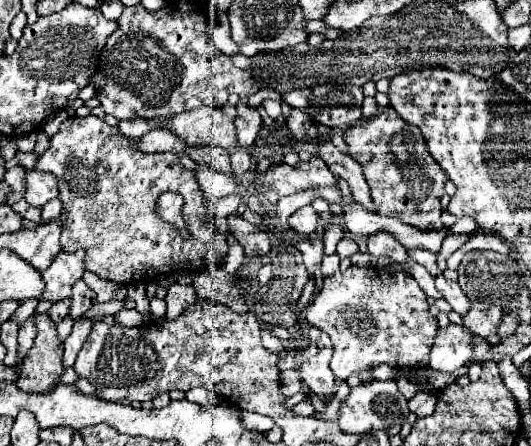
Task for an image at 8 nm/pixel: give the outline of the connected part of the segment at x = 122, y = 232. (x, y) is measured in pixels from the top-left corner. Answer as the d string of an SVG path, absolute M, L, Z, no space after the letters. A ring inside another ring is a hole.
M73 116L73 118L67 118L59 132L51 138L51 148L39 158L37 162L37 170L45 170L45 172L51 172L55 174L57 182L59 182L59 200L63 202L63 210L61 210L61 228L63 228L63 234L61 234L61 246L65 252L73 254L77 250L87 250L87 258L85 258L85 268L93 274L97 274L99 278L103 280L113 280L113 282L121 282L121 284L131 284L131 282L149 282L149 280L155 280L159 278L161 274L169 274L169 272L195 272L195 270L201 270L201 268L211 268L211 266L221 266L223 264L223 258L227 256L227 238L225 234L219 232L219 228L213 224L213 218L215 218L215 210L209 208L209 202L207 202L207 194L203 190L203 186L197 182L195 174L191 170L183 170L181 164L179 164L179 156L173 154L173 152L161 152L161 154L145 154L141 150L135 150L135 144L139 140L137 138L127 138L119 132L119 128L113 128L109 126L103 118L97 118L97 116ZM163 192L175 192L175 194L181 194L185 204L183 204L183 218L185 218L185 226L189 230L189 238L183 238L177 230L177 226L161 220L161 216L157 214L157 200L159 200L159 194Z

